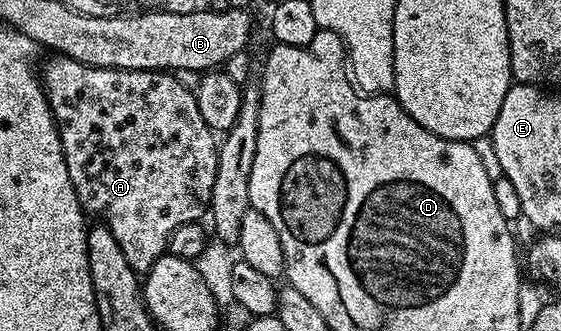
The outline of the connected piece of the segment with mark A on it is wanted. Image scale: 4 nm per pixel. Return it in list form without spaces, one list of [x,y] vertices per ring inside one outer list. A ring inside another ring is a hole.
[[[50,57],[46,63],[46,68],[41,68],[40,82],[42,90],[46,92],[46,99],[50,102],[50,111],[54,114],[54,123],[58,126],[58,132],[60,133],[60,141],[62,142],[62,148],[64,149],[64,161],[68,165],[68,177],[72,177],[72,185],[76,189],[76,197],[78,203],[82,206],[83,212],[87,216],[93,217],[95,220],[100,221],[101,226],[106,227],[112,233],[112,237],[116,237],[116,245],[120,245],[120,249],[124,253],[124,257],[128,261],[128,265],[135,271],[135,273],[145,273],[152,269],[152,265],[156,265],[156,261],[164,254],[167,254],[167,247],[169,245],[170,238],[175,233],[176,229],[185,223],[192,223],[201,220],[203,216],[207,214],[210,198],[212,197],[212,187],[216,185],[216,171],[218,165],[218,149],[220,146],[219,140],[216,138],[215,132],[210,130],[210,127],[205,123],[204,118],[200,115],[200,108],[197,104],[197,97],[193,90],[186,88],[176,79],[173,73],[167,73],[165,71],[125,71],[124,69],[112,69],[111,67],[86,67],[80,61],[75,59],[68,59],[65,57]]]

